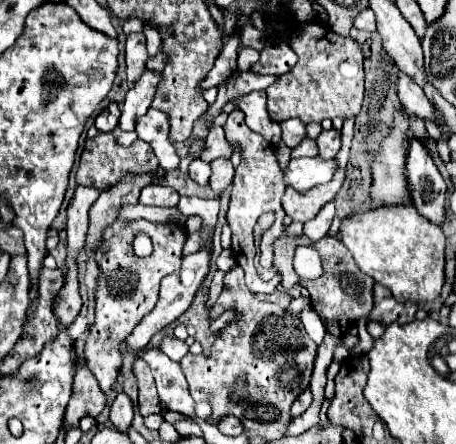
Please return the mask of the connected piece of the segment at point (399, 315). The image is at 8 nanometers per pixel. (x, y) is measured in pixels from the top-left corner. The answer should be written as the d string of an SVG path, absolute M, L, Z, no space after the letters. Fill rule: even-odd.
M383 285L373 287L373 309L367 315L367 321L377 321L387 327L397 319L401 319L401 323L411 323L415 319L415 313L415 303L399 303Z

